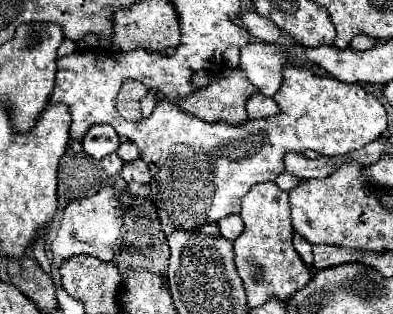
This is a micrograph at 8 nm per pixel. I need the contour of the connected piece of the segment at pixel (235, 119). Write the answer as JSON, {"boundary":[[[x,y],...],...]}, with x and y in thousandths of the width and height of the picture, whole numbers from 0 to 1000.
{"boundary":[[[593,220],[567,252],[542,252],[527,277],[450,322],[455,347],[527,392],[613,398],[628,385],[623,322],[639,296],[654,296],[613,220]]]}

